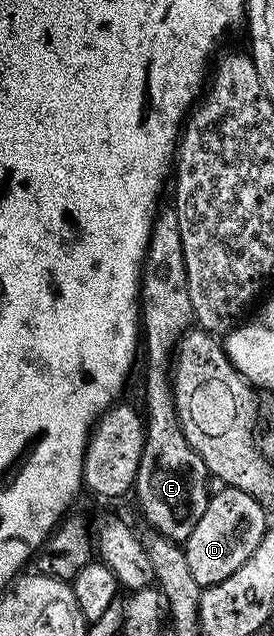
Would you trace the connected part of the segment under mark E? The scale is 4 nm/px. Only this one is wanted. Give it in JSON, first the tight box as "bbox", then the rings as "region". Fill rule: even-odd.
{"bbox":[136,209,212,545],"region":[[[172,209],[164,211],[155,218],[146,250],[146,262],[142,264],[140,331],[144,336],[144,359],[146,355],[146,444],[140,457],[136,492],[138,503],[142,506],[142,515],[151,527],[149,530],[182,545],[192,529],[196,529],[196,521],[204,517],[212,486],[209,469],[196,449],[188,445],[180,429],[174,404],[172,360],[178,342],[195,326],[195,321],[188,294],[188,273],[184,265],[184,245],[180,241],[178,214]]]}

